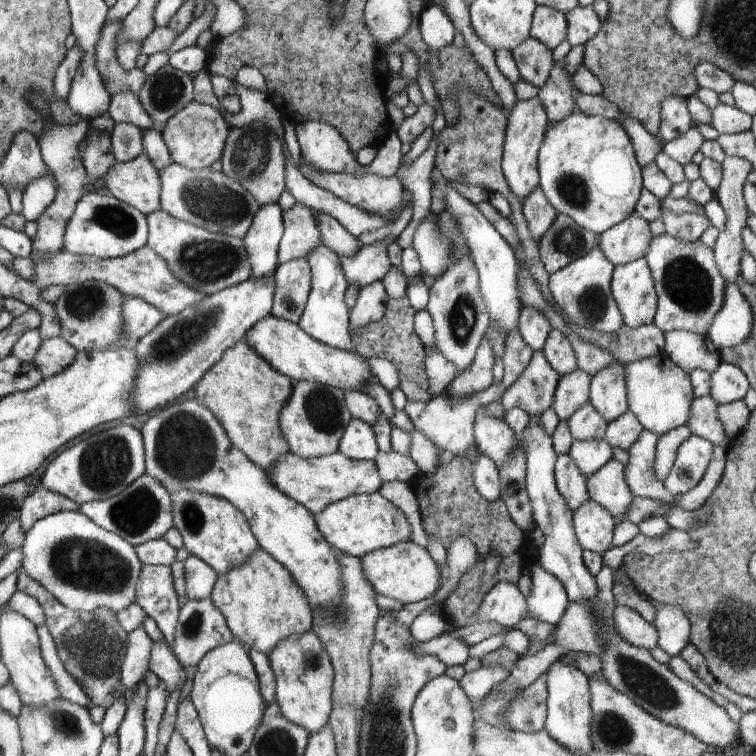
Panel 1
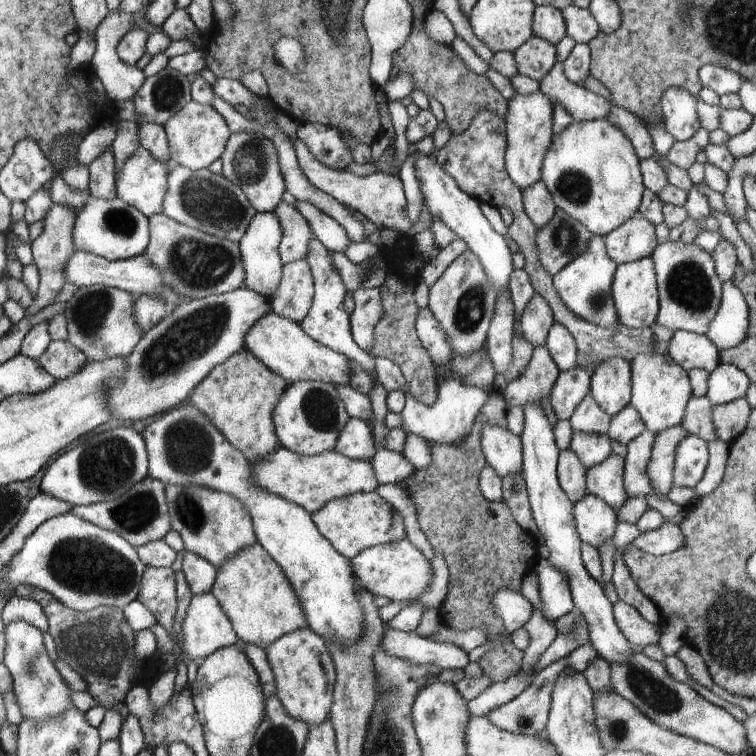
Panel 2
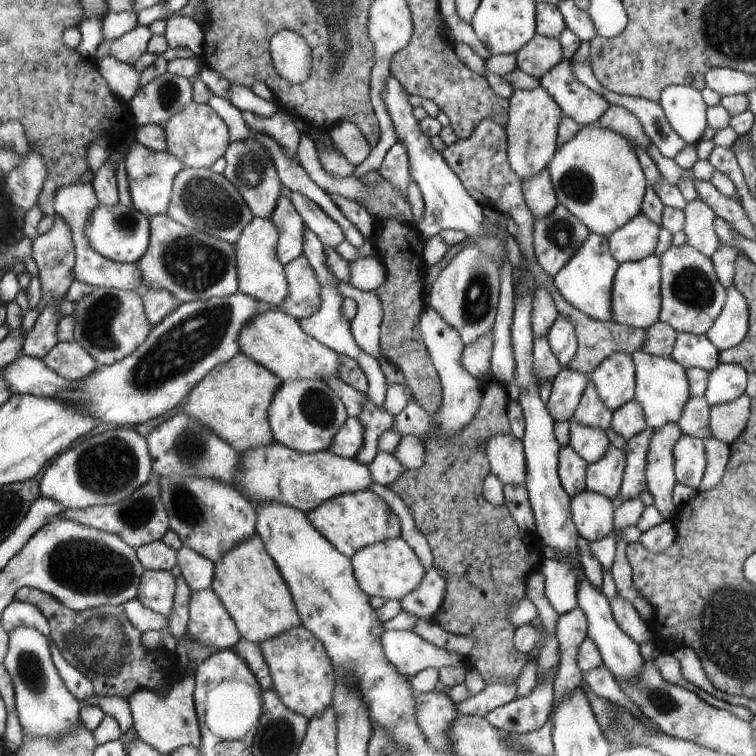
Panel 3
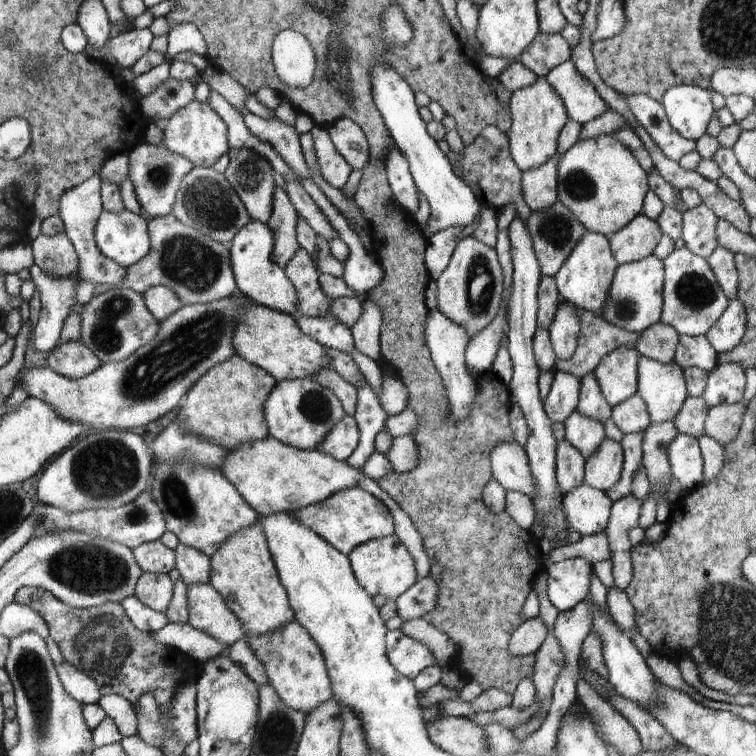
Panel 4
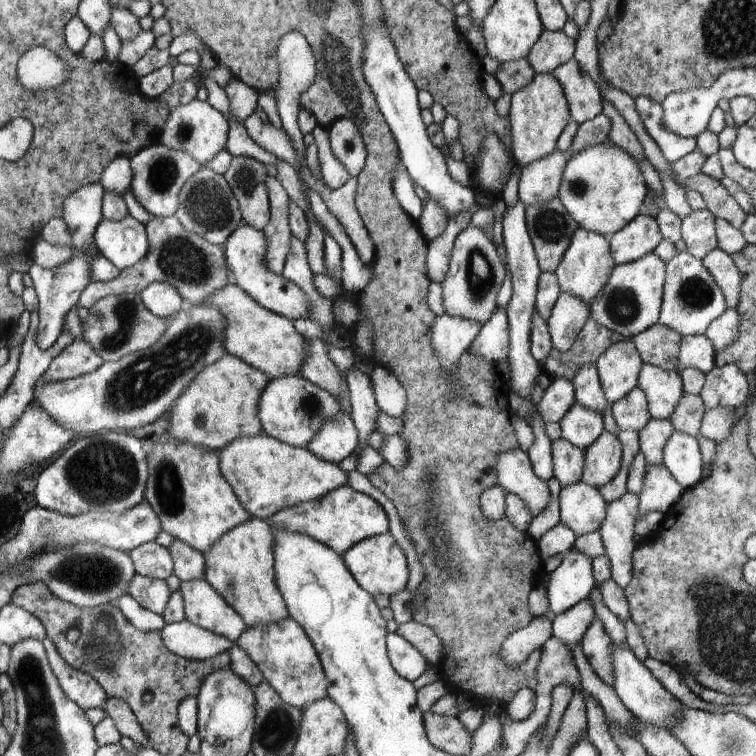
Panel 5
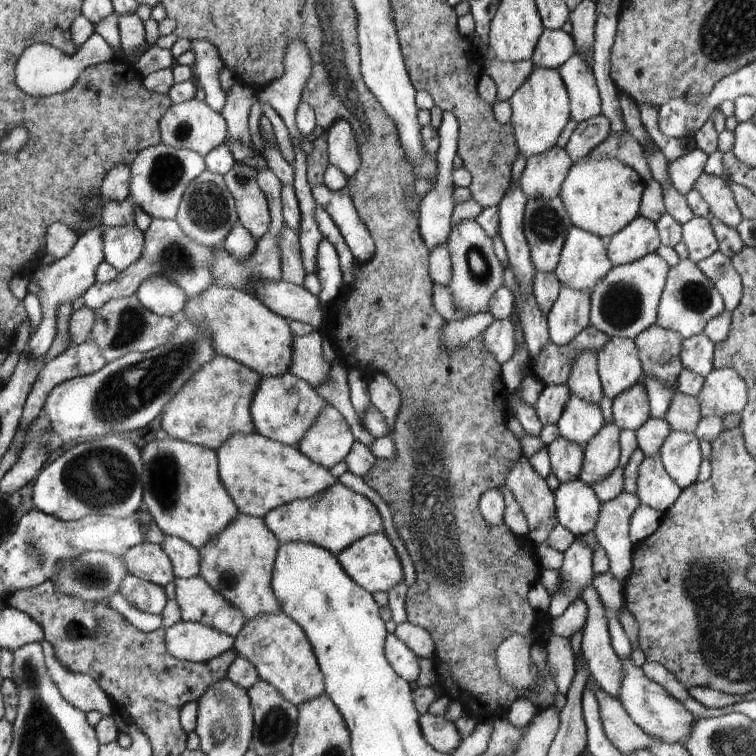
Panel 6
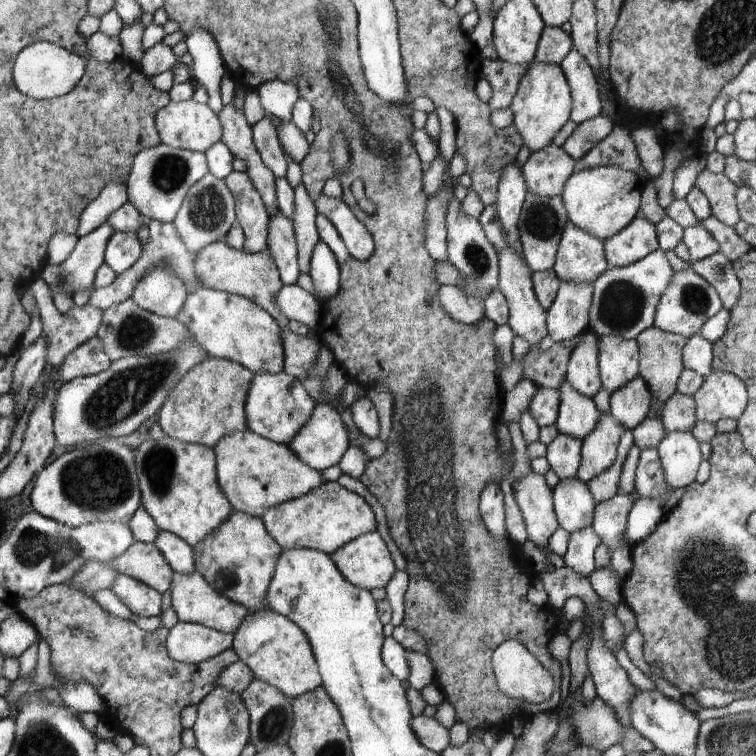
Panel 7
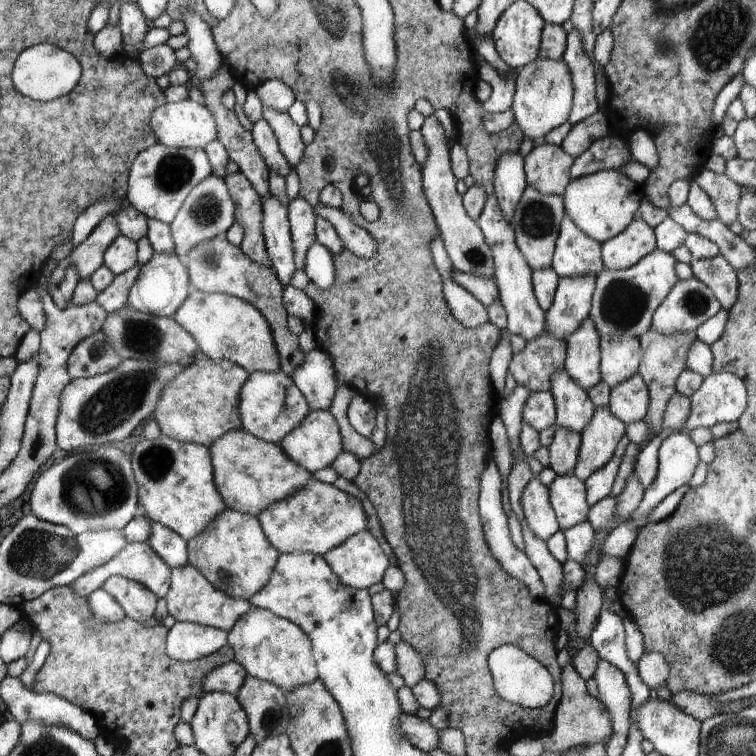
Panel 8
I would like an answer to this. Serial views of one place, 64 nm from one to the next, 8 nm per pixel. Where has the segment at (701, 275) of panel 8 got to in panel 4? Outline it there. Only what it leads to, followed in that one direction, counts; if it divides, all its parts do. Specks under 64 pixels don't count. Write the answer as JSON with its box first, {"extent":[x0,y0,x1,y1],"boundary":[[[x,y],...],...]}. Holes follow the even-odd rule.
{"extent":[705,246,739,302],"boundary":[[[718,246],[708,258],[705,258],[729,302],[737,296],[739,281],[734,255],[735,253]]]}

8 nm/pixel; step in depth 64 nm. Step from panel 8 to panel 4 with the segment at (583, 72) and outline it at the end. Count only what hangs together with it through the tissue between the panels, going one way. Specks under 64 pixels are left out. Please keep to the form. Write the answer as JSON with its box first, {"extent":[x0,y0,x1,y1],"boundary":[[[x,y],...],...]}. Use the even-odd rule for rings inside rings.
{"extent":[545,59,609,124],"boundary":[[[570,59],[556,65],[545,77],[565,102],[569,118],[578,124],[586,124],[609,110],[594,85],[576,70]]]}

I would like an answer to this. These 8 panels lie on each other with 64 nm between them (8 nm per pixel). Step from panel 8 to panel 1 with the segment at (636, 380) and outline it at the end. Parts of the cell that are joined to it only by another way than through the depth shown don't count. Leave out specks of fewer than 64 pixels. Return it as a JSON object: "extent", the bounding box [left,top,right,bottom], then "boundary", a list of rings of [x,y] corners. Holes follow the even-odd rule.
{"extent":[605,408,644,450],"boundary":[[[628,408],[623,415],[611,420],[606,427],[605,439],[612,448],[628,450],[644,430],[636,415]]]}

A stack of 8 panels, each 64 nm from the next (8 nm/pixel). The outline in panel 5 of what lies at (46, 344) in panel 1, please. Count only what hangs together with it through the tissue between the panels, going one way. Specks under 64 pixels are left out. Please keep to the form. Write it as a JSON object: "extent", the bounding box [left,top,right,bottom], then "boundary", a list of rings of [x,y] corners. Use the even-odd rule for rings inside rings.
{"extent":[43,338,104,382],"boundary":[[[83,338],[75,339],[58,356],[55,356],[43,376],[50,382],[87,375],[104,364],[91,344]]]}

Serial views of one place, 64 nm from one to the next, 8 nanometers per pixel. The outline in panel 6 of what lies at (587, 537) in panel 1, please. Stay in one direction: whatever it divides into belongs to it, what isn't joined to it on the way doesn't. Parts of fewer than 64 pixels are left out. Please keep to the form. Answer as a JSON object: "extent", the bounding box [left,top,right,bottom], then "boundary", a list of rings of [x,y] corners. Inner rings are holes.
{"extent":[553,479,602,537],"boundary":[[[578,479],[561,483],[553,494],[557,523],[576,537],[582,537],[596,528],[602,502],[591,486]]]}

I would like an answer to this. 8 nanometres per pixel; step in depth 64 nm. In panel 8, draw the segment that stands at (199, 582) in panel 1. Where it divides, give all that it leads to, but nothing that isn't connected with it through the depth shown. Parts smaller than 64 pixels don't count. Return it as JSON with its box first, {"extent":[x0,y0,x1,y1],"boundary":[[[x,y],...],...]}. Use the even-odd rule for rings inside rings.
{"extent":[147,519,190,568],"boundary":[[[150,519],[150,538],[147,544],[172,568],[182,568],[190,564],[188,560],[188,544],[176,532],[164,528],[162,524]]]}

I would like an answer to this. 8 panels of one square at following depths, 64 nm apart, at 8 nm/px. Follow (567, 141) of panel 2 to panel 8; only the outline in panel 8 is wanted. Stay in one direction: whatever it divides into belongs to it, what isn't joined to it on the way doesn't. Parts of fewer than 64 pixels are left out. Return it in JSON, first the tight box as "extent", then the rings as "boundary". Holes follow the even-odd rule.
{"extent":[562,169,645,245],"boundary":[[[617,169],[600,170],[568,182],[562,194],[565,215],[588,234],[592,240],[604,245],[621,234],[636,219],[640,202],[645,196],[642,185],[636,184]]]}

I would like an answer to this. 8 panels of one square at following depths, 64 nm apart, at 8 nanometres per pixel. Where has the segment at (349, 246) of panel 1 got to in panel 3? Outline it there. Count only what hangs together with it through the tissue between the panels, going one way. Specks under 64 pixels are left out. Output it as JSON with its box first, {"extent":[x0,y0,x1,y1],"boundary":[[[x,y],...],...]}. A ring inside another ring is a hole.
{"extent":[290,191,345,248],"boundary":[[[291,191],[290,202],[302,217],[305,226],[318,236],[323,245],[336,248],[345,239],[340,225],[307,196]]]}

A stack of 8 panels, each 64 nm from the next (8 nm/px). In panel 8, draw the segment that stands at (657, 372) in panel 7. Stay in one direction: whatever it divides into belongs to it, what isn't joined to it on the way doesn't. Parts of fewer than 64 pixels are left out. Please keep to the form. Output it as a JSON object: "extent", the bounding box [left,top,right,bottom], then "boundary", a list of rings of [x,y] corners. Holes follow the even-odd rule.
{"extent":[637,330,696,435],"boundary":[[[648,330],[645,334],[638,337],[640,350],[642,350],[642,359],[637,374],[644,380],[649,391],[649,406],[644,420],[646,424],[652,428],[652,432],[658,435],[662,430],[662,420],[666,406],[670,398],[676,393],[676,382],[678,376],[687,368],[686,354],[690,350],[690,346],[696,340],[695,332],[688,334],[664,335],[654,330]]]}

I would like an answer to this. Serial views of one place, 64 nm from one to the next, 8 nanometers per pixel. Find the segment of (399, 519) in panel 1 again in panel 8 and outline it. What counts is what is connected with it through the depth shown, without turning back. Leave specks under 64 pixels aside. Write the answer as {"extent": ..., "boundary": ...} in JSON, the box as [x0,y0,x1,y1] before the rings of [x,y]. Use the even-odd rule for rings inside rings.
{"extent":[257,480,367,555],"boundary":[[[308,480],[306,486],[296,490],[292,496],[286,496],[278,502],[272,502],[257,516],[264,536],[278,550],[280,555],[296,552],[310,552],[324,555],[338,544],[356,536],[358,532],[367,531],[366,512],[358,498],[349,496],[336,488],[334,484]]]}

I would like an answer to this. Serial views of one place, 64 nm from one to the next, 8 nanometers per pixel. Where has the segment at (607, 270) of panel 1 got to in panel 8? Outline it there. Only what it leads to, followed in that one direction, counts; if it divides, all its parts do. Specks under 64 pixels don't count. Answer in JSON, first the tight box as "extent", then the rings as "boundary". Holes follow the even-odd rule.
{"extent":[551,215,605,278],"boundary":[[[565,215],[560,224],[551,268],[559,278],[597,277],[605,269],[601,250],[600,242],[584,234]]]}

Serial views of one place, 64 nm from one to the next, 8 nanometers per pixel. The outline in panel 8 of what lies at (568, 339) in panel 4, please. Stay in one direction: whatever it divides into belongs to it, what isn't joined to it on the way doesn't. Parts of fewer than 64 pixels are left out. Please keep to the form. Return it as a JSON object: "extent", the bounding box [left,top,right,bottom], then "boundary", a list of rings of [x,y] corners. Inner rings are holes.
{"extent":[546,276,595,340],"boundary":[[[595,276],[560,278],[552,306],[546,312],[548,334],[566,340],[589,317]]]}

